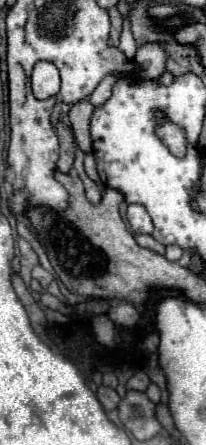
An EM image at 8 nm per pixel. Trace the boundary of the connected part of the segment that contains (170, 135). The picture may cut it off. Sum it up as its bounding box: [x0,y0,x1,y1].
[154,111,188,157]

